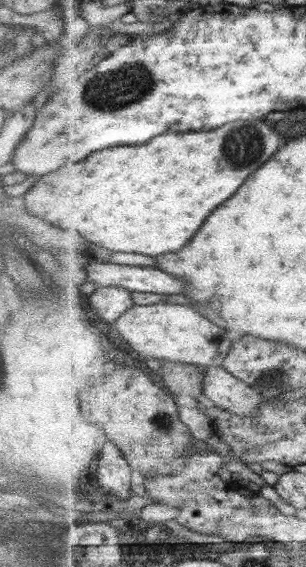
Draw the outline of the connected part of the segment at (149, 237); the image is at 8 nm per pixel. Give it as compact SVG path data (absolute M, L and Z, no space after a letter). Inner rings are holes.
M237 120L213 132L169 132L145 146L105 148L75 166L67 164L40 175L22 195L23 209L61 230L77 231L87 241L113 252L136 252L155 258L185 248L213 210L227 202L227 198L231 198L259 166L273 158L279 148L281 134L265 122L253 120Z

